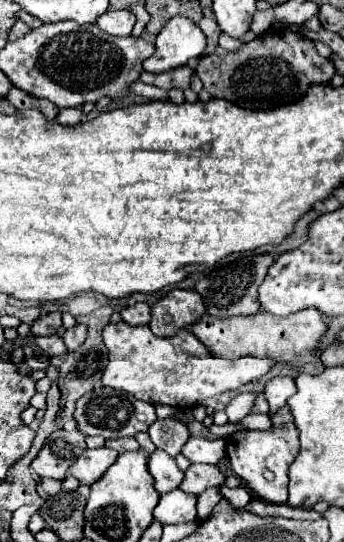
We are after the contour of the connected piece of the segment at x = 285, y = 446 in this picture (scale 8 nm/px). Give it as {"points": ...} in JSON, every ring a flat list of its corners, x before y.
{"points":[[288,406,272,414,272,428,264,432,236,432,226,440,226,454,232,472,254,492,258,498,272,504,288,502,288,466,298,454,298,428]]}

